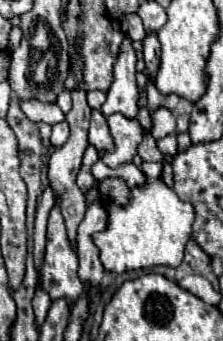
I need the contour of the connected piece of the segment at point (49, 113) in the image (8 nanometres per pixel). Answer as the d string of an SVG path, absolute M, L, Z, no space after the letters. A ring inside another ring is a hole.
M21 101L21 111L27 115L27 119L35 123L49 123L55 125L65 119L65 113L55 103L41 103L41 101Z

